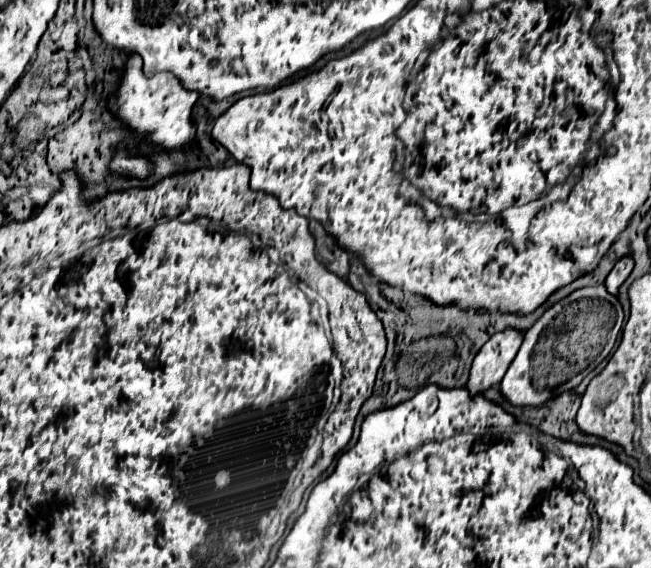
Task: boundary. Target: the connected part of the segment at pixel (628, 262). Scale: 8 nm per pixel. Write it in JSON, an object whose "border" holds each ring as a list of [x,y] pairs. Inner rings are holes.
{"border":[[[625,255],[625,257],[617,259],[615,267],[611,269],[611,273],[609,273],[607,281],[605,281],[607,291],[609,291],[609,293],[613,293],[613,295],[617,295],[619,285],[621,285],[621,283],[623,283],[623,281],[629,277],[631,269],[633,269],[633,259],[631,259],[631,255]]]}

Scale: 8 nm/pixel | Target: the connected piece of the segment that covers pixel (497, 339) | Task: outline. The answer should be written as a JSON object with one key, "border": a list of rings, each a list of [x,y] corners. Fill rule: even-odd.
{"border":[[[505,329],[495,333],[477,353],[473,367],[471,367],[471,377],[467,383],[467,389],[471,395],[481,393],[493,385],[499,385],[503,375],[507,373],[511,361],[515,359],[521,343],[523,343],[525,331],[513,331]]]}

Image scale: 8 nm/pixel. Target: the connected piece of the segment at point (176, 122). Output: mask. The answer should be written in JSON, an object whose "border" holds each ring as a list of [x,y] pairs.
{"border":[[[131,57],[125,63],[125,77],[121,81],[117,95],[111,97],[109,109],[139,135],[145,135],[151,141],[161,143],[165,149],[181,149],[195,137],[195,129],[191,125],[191,107],[195,105],[197,97],[199,93],[185,89],[179,83],[179,79],[169,71],[145,77],[141,69],[141,59]]]}

